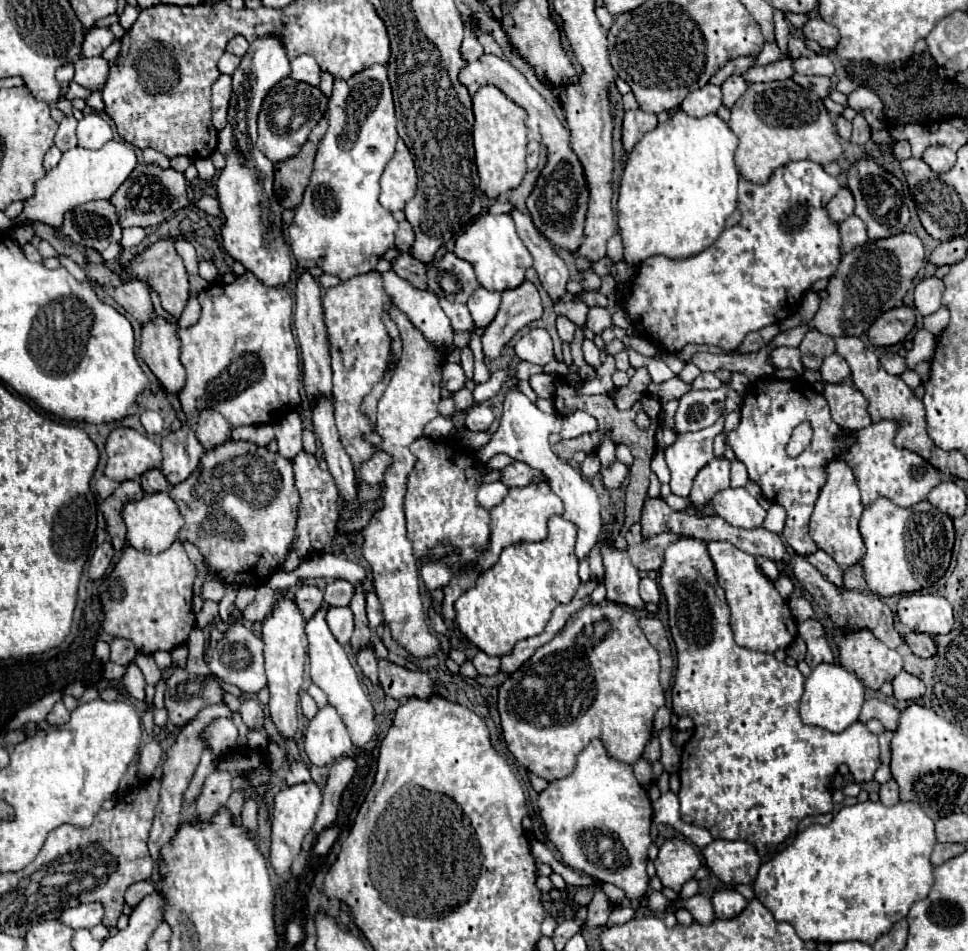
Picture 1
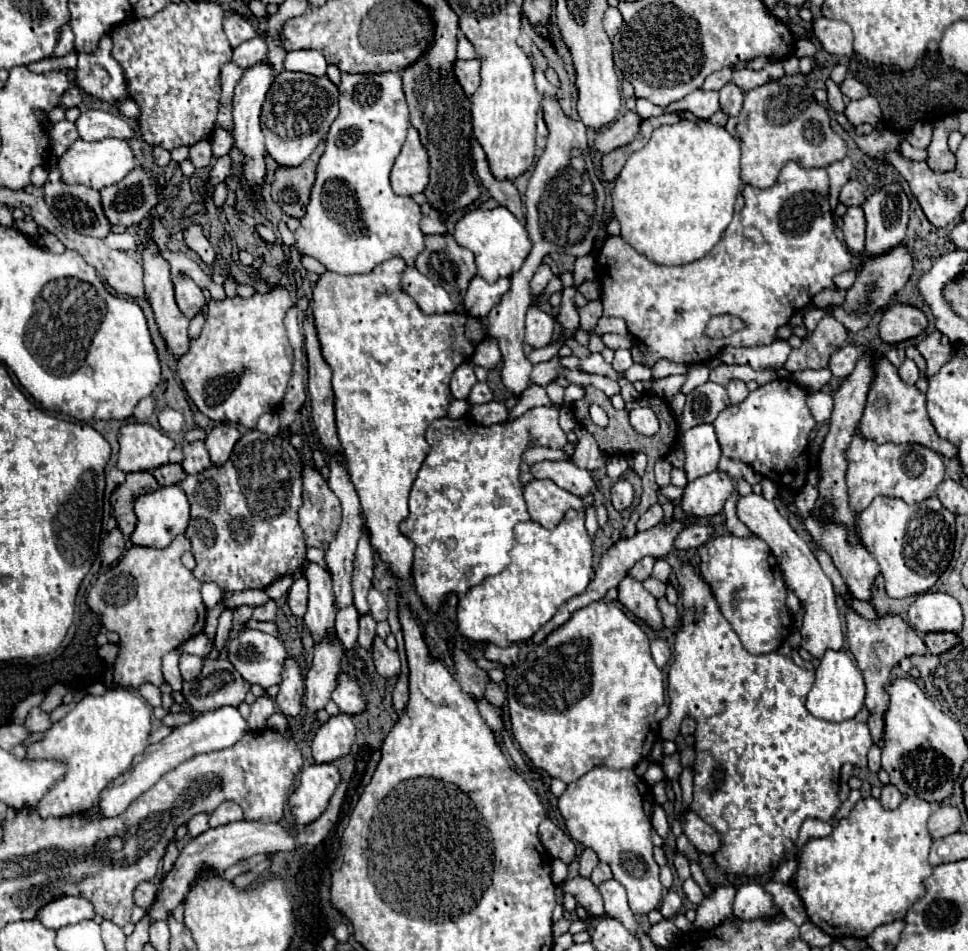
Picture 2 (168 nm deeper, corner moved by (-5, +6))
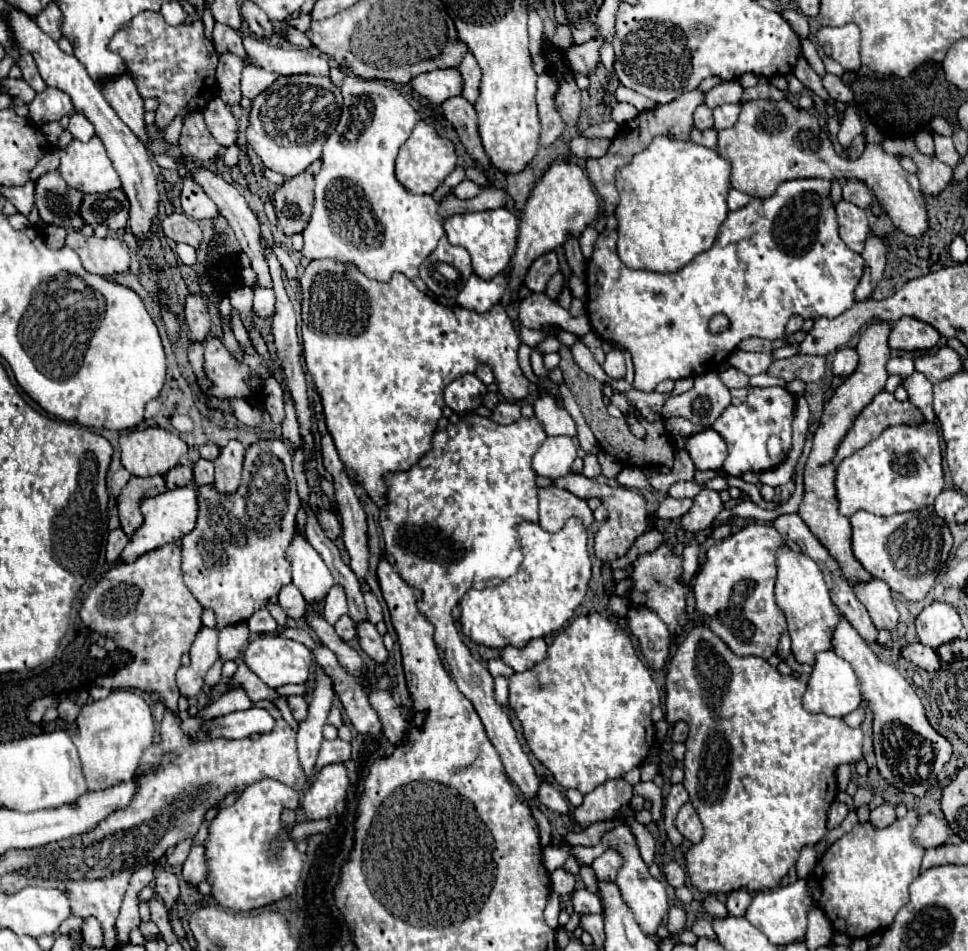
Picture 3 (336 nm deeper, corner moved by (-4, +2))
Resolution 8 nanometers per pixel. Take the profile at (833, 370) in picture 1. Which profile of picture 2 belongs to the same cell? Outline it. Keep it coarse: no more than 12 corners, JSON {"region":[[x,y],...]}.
{"region":[[853,344],[839,348],[831,360],[833,376],[847,378],[859,360]]}

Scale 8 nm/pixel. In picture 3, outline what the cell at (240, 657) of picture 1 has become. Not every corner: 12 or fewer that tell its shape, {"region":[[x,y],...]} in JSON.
{"region":[[276,634],[258,636],[242,652],[270,688],[304,684],[312,652]]}

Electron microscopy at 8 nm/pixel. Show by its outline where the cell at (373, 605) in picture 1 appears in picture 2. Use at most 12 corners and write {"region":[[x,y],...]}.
{"region":[[369,590],[369,612],[381,622],[387,620],[387,604],[383,596]]}

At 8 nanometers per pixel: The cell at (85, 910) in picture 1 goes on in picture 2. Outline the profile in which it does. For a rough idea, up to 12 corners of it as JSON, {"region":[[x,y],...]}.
{"region":[[61,896],[37,912],[37,920],[59,930],[93,918],[81,896]]}

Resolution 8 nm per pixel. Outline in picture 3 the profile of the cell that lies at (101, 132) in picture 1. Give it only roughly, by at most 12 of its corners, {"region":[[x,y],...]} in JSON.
{"region":[[82,112],[70,116],[68,130],[80,142],[96,134]]}

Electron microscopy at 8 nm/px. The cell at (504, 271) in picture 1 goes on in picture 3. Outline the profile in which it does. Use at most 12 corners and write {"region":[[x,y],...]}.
{"region":[[506,208],[456,214],[450,244],[482,280],[508,268],[518,218]]}

